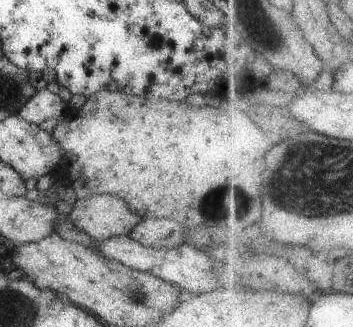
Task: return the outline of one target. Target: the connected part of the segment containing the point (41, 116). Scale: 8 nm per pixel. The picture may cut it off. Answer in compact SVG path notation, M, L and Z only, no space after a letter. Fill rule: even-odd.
M48 89L37 90L17 112L17 116L25 121L39 125L48 118L59 119L67 111L69 106L62 98Z

